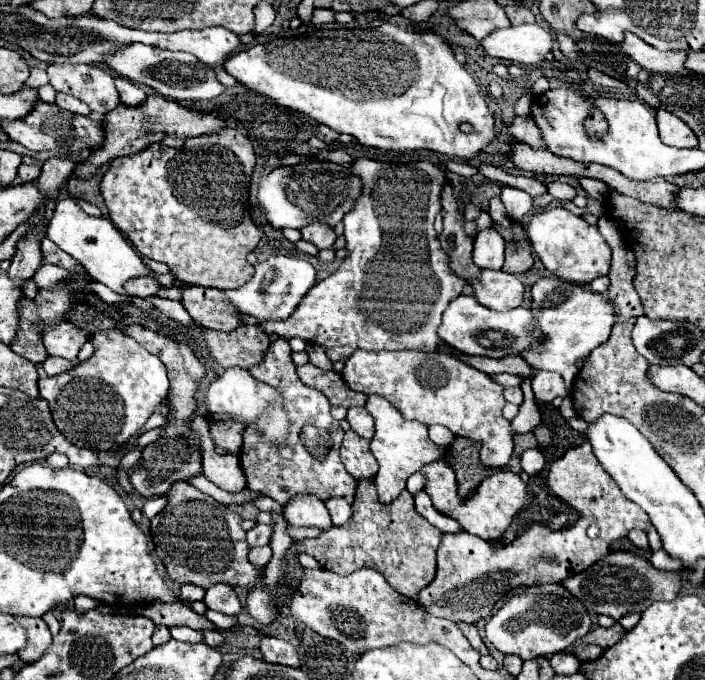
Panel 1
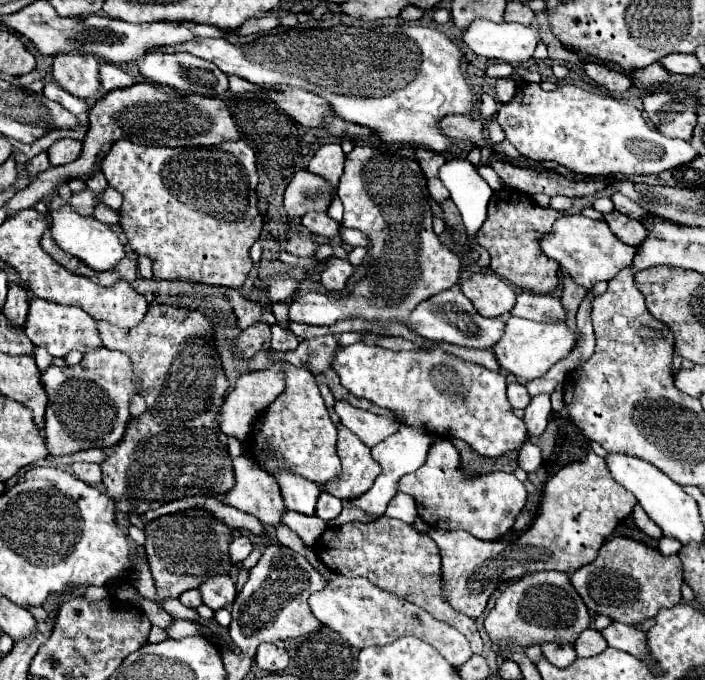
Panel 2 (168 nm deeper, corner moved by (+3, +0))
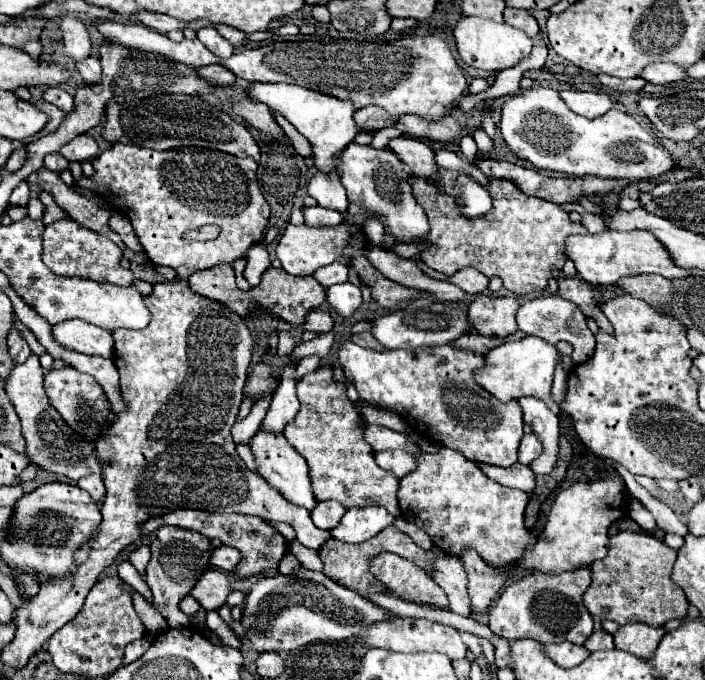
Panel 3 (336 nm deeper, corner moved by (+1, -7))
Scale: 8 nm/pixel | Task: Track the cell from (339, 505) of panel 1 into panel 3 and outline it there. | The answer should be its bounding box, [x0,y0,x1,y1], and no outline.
[310,500,346,530]

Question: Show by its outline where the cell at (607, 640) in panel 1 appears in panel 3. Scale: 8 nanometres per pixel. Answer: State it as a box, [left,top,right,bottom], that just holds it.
[614,624,664,658]

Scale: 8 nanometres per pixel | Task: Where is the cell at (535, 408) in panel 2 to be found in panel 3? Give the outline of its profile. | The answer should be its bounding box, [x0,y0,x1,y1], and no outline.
[518,434,542,466]

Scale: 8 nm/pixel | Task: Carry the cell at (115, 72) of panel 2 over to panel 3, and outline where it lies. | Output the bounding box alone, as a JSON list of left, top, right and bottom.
[76,56,102,84]

